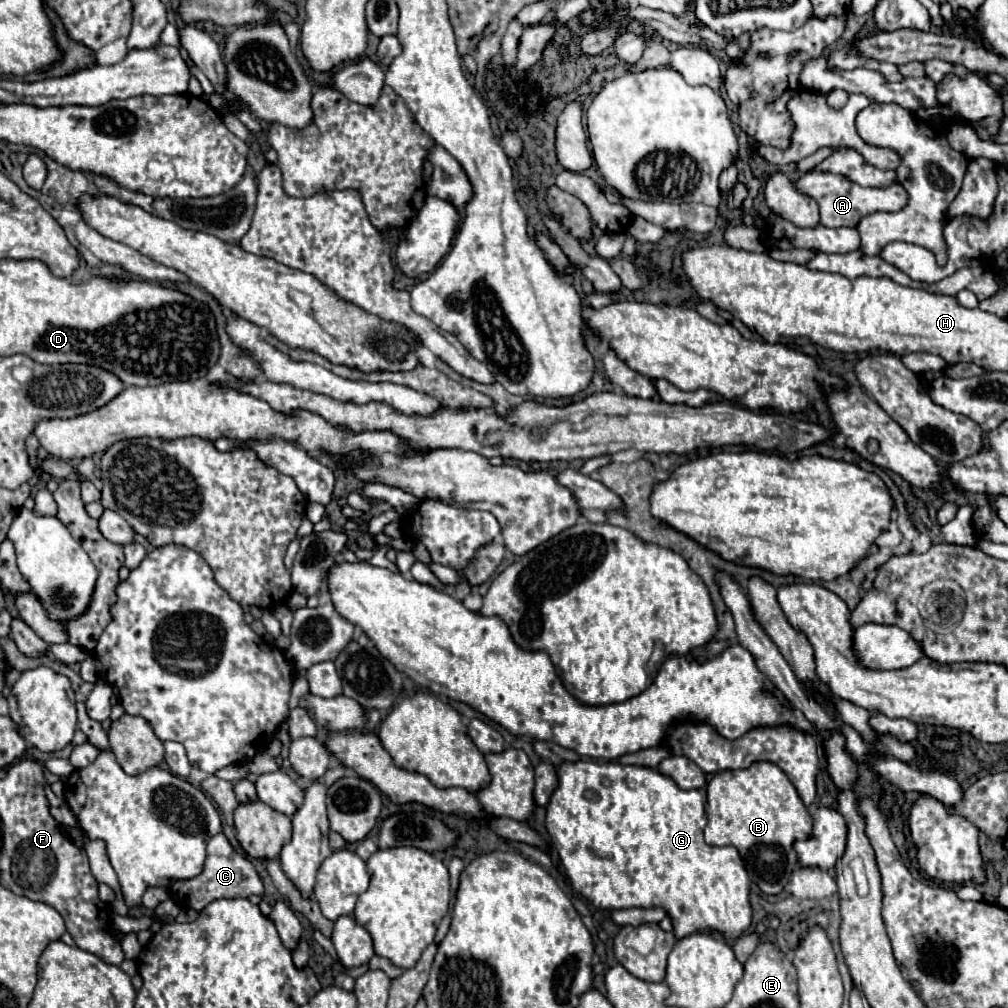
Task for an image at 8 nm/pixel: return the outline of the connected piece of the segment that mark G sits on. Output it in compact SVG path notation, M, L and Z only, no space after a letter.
M577 761L577 763L563 763L557 771L559 775L559 787L555 789L549 805L547 805L547 831L551 835L551 845L557 849L561 865L565 869L565 875L571 881L571 887L589 899L599 909L627 909L627 907L661 907L665 909L667 917L673 923L673 935L677 939L683 939L695 931L713 929L721 933L725 939L737 939L741 933L751 925L753 909L749 903L749 891L751 891L751 879L745 871L745 865L739 857L739 851L735 847L711 847L703 841L703 829L707 825L705 819L705 793L699 789L683 791L677 787L675 781L661 775L657 769L649 767L637 767L637 765L621 765L621 763L603 763L603 761Z

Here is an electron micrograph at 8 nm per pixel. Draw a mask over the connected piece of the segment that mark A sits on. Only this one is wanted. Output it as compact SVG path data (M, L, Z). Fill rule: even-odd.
M809 171L801 175L797 181L793 181L795 189L807 197L813 197L821 211L821 225L825 227L857 227L859 219L865 215L877 213L877 211L901 211L907 205L907 191L903 185L893 183L889 187L877 189L877 187L859 187L857 183L851 183L849 179L843 179L835 173L815 173Z

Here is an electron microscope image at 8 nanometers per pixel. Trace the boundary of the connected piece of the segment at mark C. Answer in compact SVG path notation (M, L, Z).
M217 833L209 839L207 859L205 859L205 867L203 867L201 875L171 885L171 895L175 899L179 899L185 907L195 909L195 911L201 911L213 899L221 899L221 897L237 899L237 897L249 897L253 893L263 895L263 883L261 883L257 871L253 869L253 865L231 847L231 843L227 841L227 837L223 833Z

